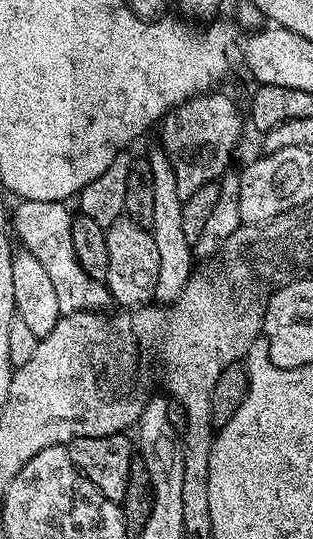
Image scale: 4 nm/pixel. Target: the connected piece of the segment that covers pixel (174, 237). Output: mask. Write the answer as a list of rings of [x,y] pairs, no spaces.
[[[156,150],[146,156],[150,170],[154,174],[154,222],[150,229],[155,244],[158,245],[158,282],[156,283],[155,299],[167,306],[182,294],[194,271],[194,245],[186,242],[186,234],[182,231],[182,206],[176,183],[174,170],[163,150]]]

